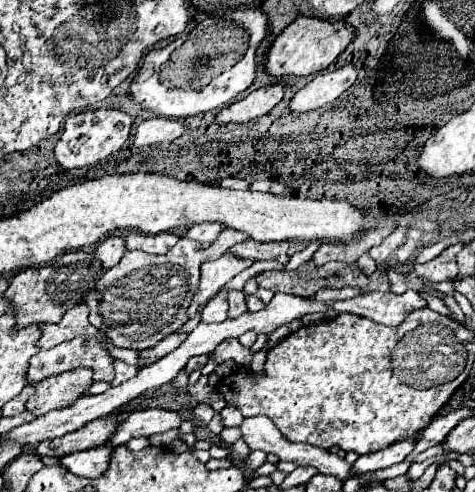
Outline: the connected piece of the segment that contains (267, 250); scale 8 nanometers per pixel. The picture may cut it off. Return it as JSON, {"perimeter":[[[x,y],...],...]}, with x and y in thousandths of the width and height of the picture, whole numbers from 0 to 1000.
{"perimeter":[[[522,484],[509,496],[497,496],[484,504],[488,516],[505,520],[505,524],[522,524],[522,528],[585,528],[594,537],[606,533],[606,508],[611,492],[539,492],[531,484]]]}

